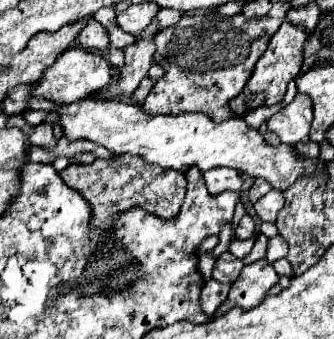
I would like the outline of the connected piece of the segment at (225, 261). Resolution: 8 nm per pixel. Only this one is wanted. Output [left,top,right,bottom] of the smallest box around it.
[212,252,244,284]

